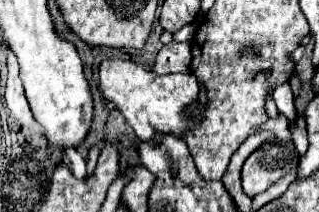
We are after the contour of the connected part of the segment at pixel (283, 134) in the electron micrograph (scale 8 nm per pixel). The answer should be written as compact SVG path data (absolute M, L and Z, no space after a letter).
M279 115L277 119L269 119L269 123L265 123L265 127L261 129L269 129L275 133L275 137L279 139L291 139L291 123L285 115Z

